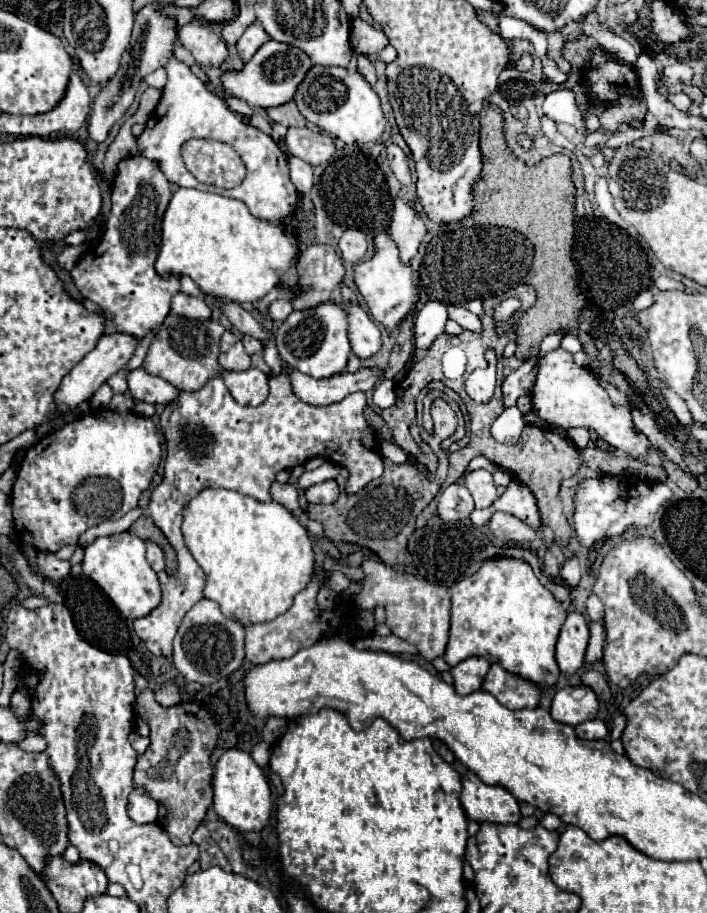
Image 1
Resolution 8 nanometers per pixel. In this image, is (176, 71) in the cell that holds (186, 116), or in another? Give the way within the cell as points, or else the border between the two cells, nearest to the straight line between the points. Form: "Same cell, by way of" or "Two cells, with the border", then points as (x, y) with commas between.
Same cell, by way of (179, 94)

